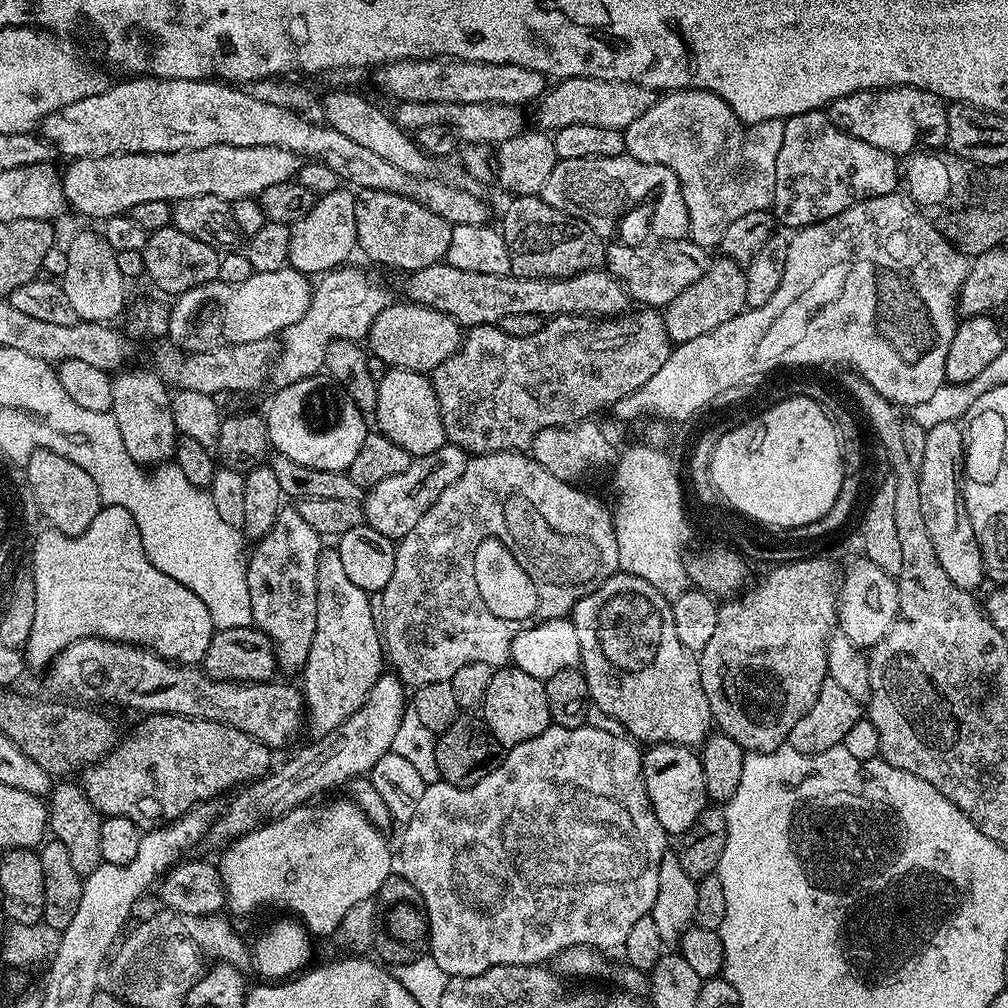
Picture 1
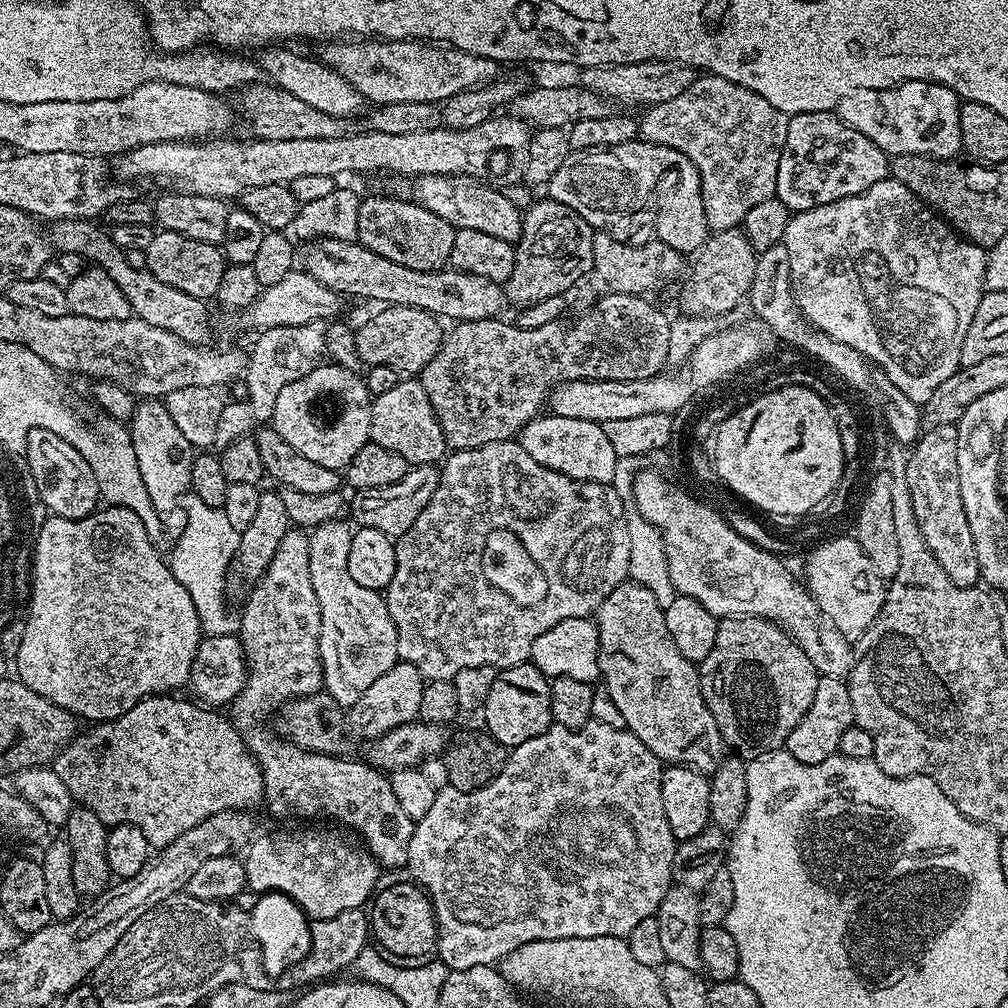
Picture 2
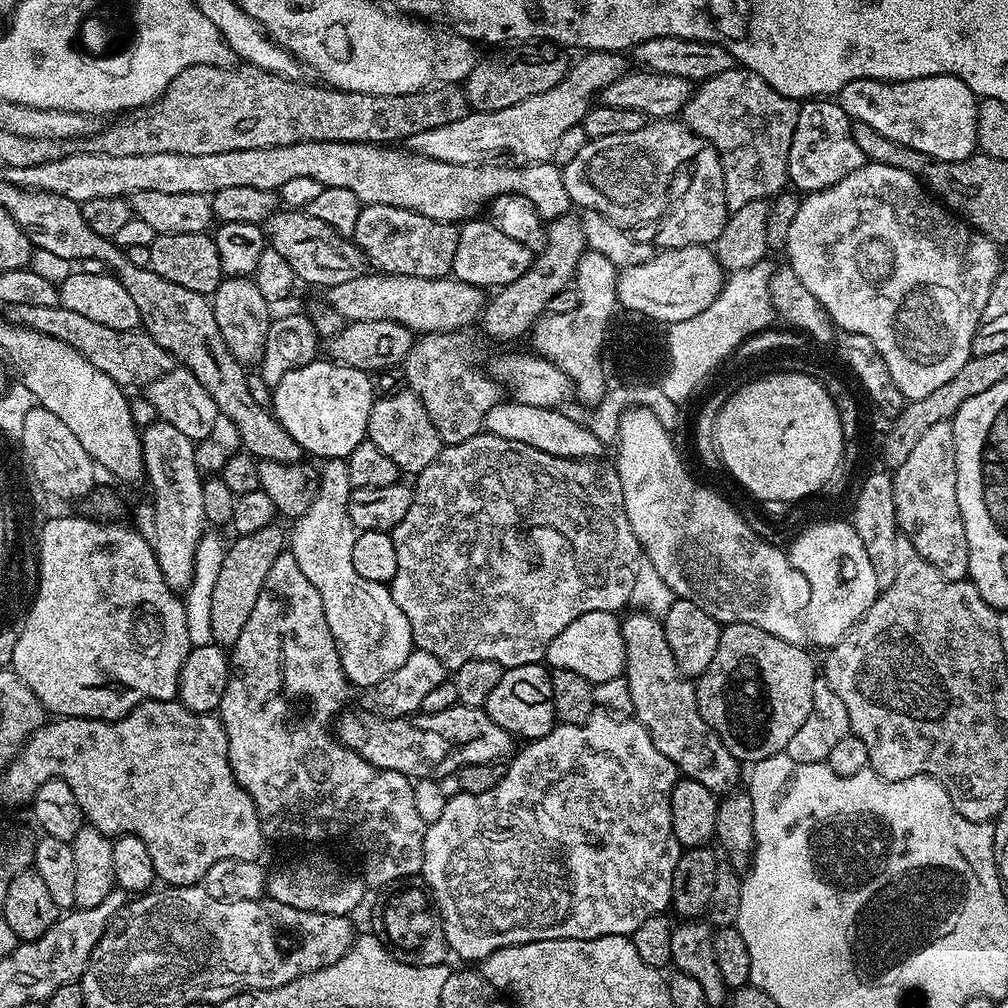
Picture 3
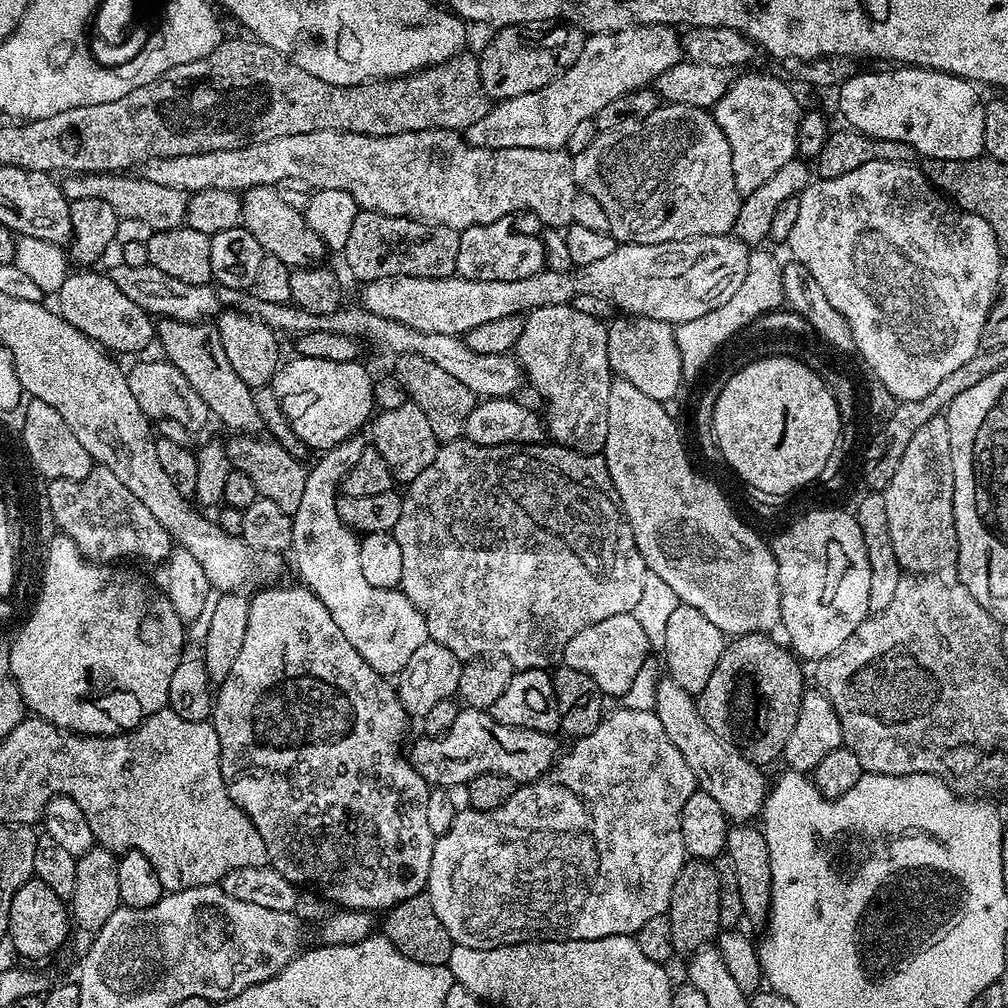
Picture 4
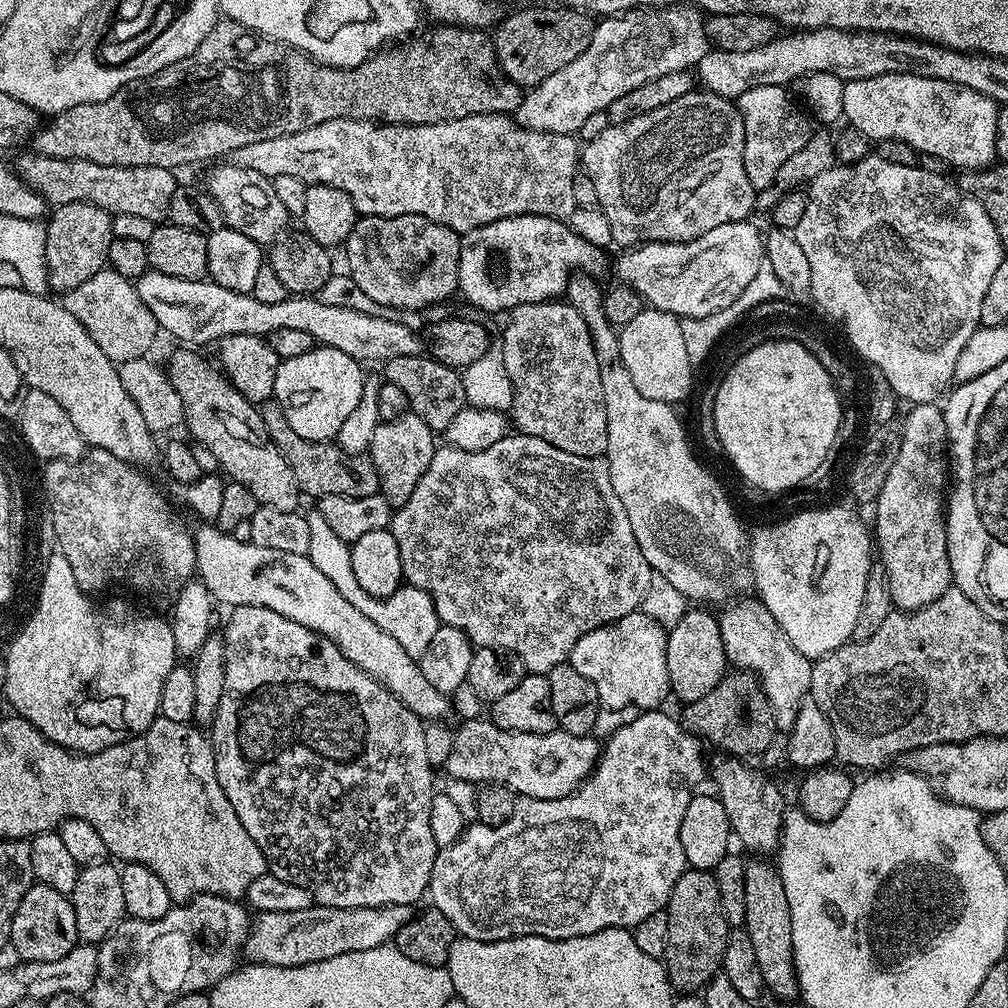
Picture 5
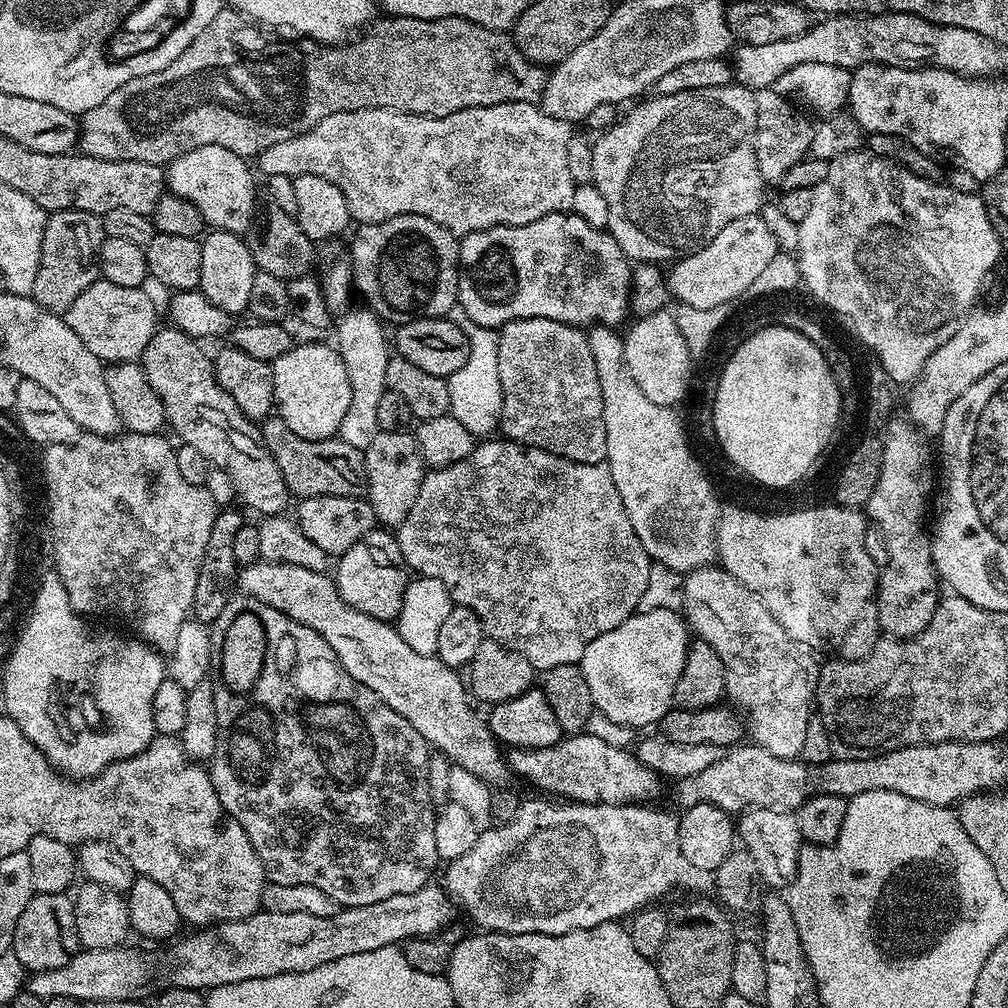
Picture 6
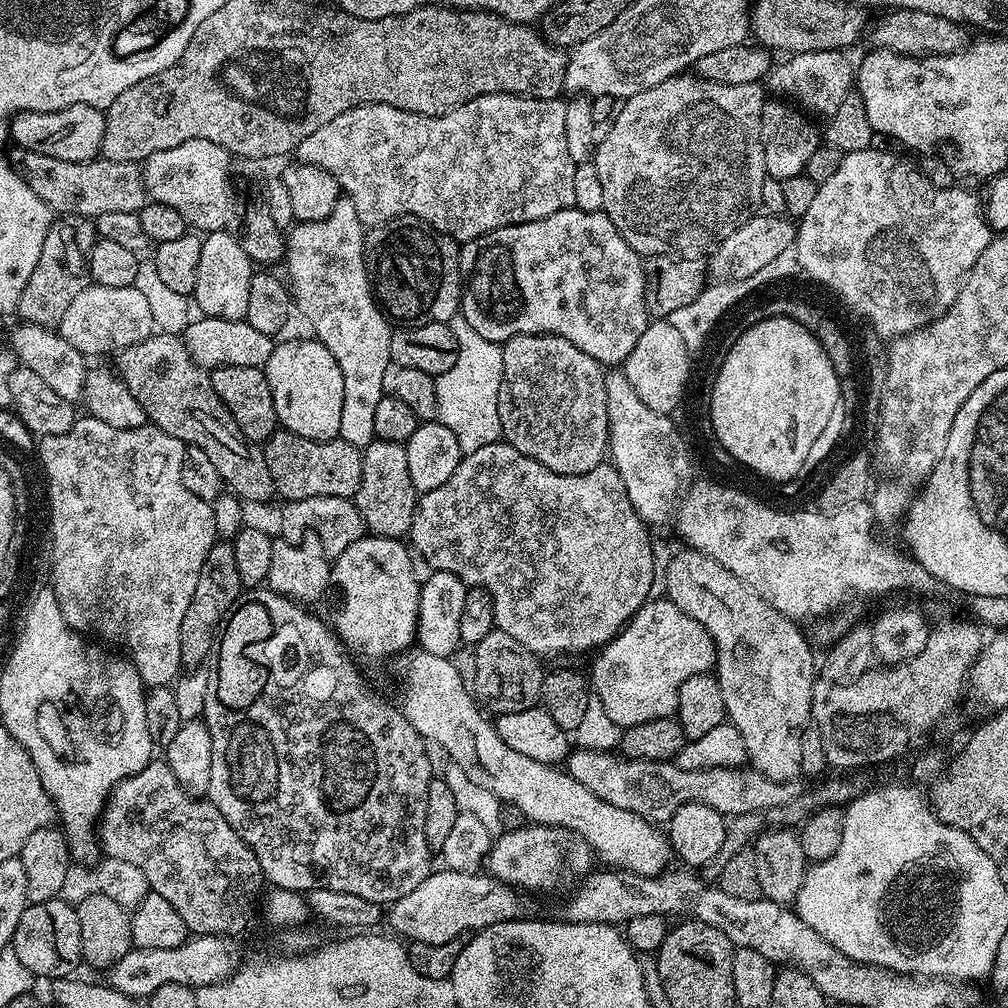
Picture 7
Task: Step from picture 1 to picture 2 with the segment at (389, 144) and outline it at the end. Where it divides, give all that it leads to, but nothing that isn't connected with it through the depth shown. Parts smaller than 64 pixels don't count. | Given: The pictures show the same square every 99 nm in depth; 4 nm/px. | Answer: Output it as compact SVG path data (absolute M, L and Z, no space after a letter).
M272 46L265 49L259 57L258 63L265 77L278 88L283 88L287 93L294 94L296 98L306 105L320 110L331 117L352 118L361 106L365 105L365 99L354 86L350 86L344 78L323 61L302 56L286 46Z

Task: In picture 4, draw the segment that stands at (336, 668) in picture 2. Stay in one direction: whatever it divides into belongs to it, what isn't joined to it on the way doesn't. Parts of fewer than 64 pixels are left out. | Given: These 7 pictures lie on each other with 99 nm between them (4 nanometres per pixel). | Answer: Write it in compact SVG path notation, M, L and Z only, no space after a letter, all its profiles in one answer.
M357 434L346 438L338 446L327 449L321 455L324 457L316 465L308 468L306 487L302 490L302 502L298 505L298 510L291 513L290 560L292 556L297 570L300 571L301 578L299 577L299 579L302 581L303 587L310 589L322 602L322 606L326 606L326 610L330 610L330 618L334 618L334 622L338 622L338 630L342 630L342 634L346 634L346 642L350 642L350 646L354 646L354 650L379 676L392 678L403 671L406 664L410 662L410 658L413 657L414 650L426 643L429 638L422 614L410 602L410 598L404 596L403 591L370 586L370 582L366 582L365 576L362 575L362 566L358 566L356 561L357 533L350 531L338 518L338 506L336 505L338 485L343 483L344 475L348 473L350 466L355 466L358 458L362 458L366 447L366 440L364 441L362 437L363 435Z

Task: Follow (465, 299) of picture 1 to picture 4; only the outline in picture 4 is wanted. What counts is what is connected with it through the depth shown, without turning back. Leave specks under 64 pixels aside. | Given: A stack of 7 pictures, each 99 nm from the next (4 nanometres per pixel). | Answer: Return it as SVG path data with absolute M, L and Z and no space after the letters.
M263 184L243 189L240 218L242 226L254 234L254 238L258 238L258 246L262 246L267 255L282 258L282 262L286 262L293 270L319 265L323 261L320 259L326 256L322 238L310 230L302 212L294 210L294 206L286 206L286 202L278 198L275 187Z

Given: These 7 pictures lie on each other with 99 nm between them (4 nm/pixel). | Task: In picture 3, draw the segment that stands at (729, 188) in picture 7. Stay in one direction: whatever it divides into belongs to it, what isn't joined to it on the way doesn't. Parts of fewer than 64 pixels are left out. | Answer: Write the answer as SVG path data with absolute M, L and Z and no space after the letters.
M656 118L651 122L644 122L641 126L633 126L628 132L622 134L610 134L603 136L597 140L589 140L587 144L582 146L582 150L578 150L576 157L569 164L563 165L564 185L566 186L566 194L569 201L573 205L577 204L577 209L583 210L589 208L598 214L602 214L614 226L625 230L633 230L632 228L640 228L643 224L648 224L651 220L656 220L656 248L663 250L666 248L681 248L682 246L705 246L715 245L717 238L722 234L722 230L726 226L730 209L728 200L724 197L724 171L720 165L720 156L711 144L705 142L701 136L696 135L687 124L676 118Z

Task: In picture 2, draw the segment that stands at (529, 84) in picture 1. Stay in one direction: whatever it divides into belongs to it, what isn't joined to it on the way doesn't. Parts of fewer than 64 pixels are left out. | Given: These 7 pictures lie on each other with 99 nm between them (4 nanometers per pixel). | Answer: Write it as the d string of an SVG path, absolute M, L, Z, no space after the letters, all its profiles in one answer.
M356 38L353 44L344 42L328 42L323 45L322 60L338 75L354 86L364 97L365 101L377 104L393 104L394 102L426 102L436 104L448 101L459 92L479 88L489 81L497 79L497 61L482 58L478 54L463 52L451 46L441 46L436 42L421 42L419 40L381 40L379 38Z

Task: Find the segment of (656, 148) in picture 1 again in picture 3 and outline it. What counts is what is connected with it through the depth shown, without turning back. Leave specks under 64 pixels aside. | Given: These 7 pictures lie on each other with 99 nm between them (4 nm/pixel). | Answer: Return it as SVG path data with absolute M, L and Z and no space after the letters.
M736 66L703 81L701 88L704 89L701 92L699 89L685 105L682 120L696 135L711 144L720 156L720 165L724 171L724 197L728 200L729 209L735 210L746 206L746 202L765 200L779 193L788 178L790 142L794 138L800 104L778 94L778 90L774 90L758 74Z

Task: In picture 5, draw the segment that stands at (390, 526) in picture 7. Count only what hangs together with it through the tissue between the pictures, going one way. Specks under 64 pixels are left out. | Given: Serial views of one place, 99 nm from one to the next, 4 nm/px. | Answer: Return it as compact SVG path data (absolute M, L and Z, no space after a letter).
M411 414L402 418L394 418L394 422L382 422L374 430L374 438L370 438L370 446L366 455L372 459L372 465L378 474L379 495L384 496L393 509L398 509L406 502L410 502L410 494L414 494L414 486L418 486L418 482L422 482L422 474L426 474L426 470L430 470L430 458L434 458L438 447L438 441L435 439L437 440L437 437L432 428L426 426L426 422L422 422L422 418Z

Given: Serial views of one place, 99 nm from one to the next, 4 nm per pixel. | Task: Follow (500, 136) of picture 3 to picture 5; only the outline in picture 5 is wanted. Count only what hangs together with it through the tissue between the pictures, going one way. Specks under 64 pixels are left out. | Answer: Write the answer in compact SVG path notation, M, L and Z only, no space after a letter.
M673 2L665 8L632 8L628 12L619 12L616 16L603 17L595 25L590 44L574 62L570 62L562 70L550 74L541 84L529 87L524 92L524 100L514 113L516 123L530 130L550 134L571 136L579 133L582 122L586 122L590 114L607 110L614 98L622 98L622 94L642 86L642 82L650 82L662 74L695 69L696 64L702 62L702 58L710 50L704 21L701 9L692 7L688 2Z

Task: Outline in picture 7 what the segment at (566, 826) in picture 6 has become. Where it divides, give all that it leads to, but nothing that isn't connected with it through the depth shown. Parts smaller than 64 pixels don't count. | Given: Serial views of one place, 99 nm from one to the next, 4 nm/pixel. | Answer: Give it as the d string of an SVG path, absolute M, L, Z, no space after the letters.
M528 822L523 828L513 832L501 831L495 837L486 857L486 872L495 880L510 884L525 893L556 892L559 888L571 889L578 878L589 875L594 868L592 860L594 861L594 853L591 846L576 832L549 824Z

